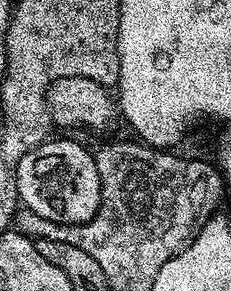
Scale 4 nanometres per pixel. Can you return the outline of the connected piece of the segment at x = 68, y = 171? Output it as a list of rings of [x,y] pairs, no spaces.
[[[52,137],[30,149],[30,153],[26,153],[26,157],[22,157],[22,161],[16,166],[16,176],[20,203],[27,210],[38,213],[38,217],[46,217],[55,223],[79,225],[89,223],[100,208],[100,168],[97,160],[93,152],[91,155],[82,144],[75,143],[72,139]]]

